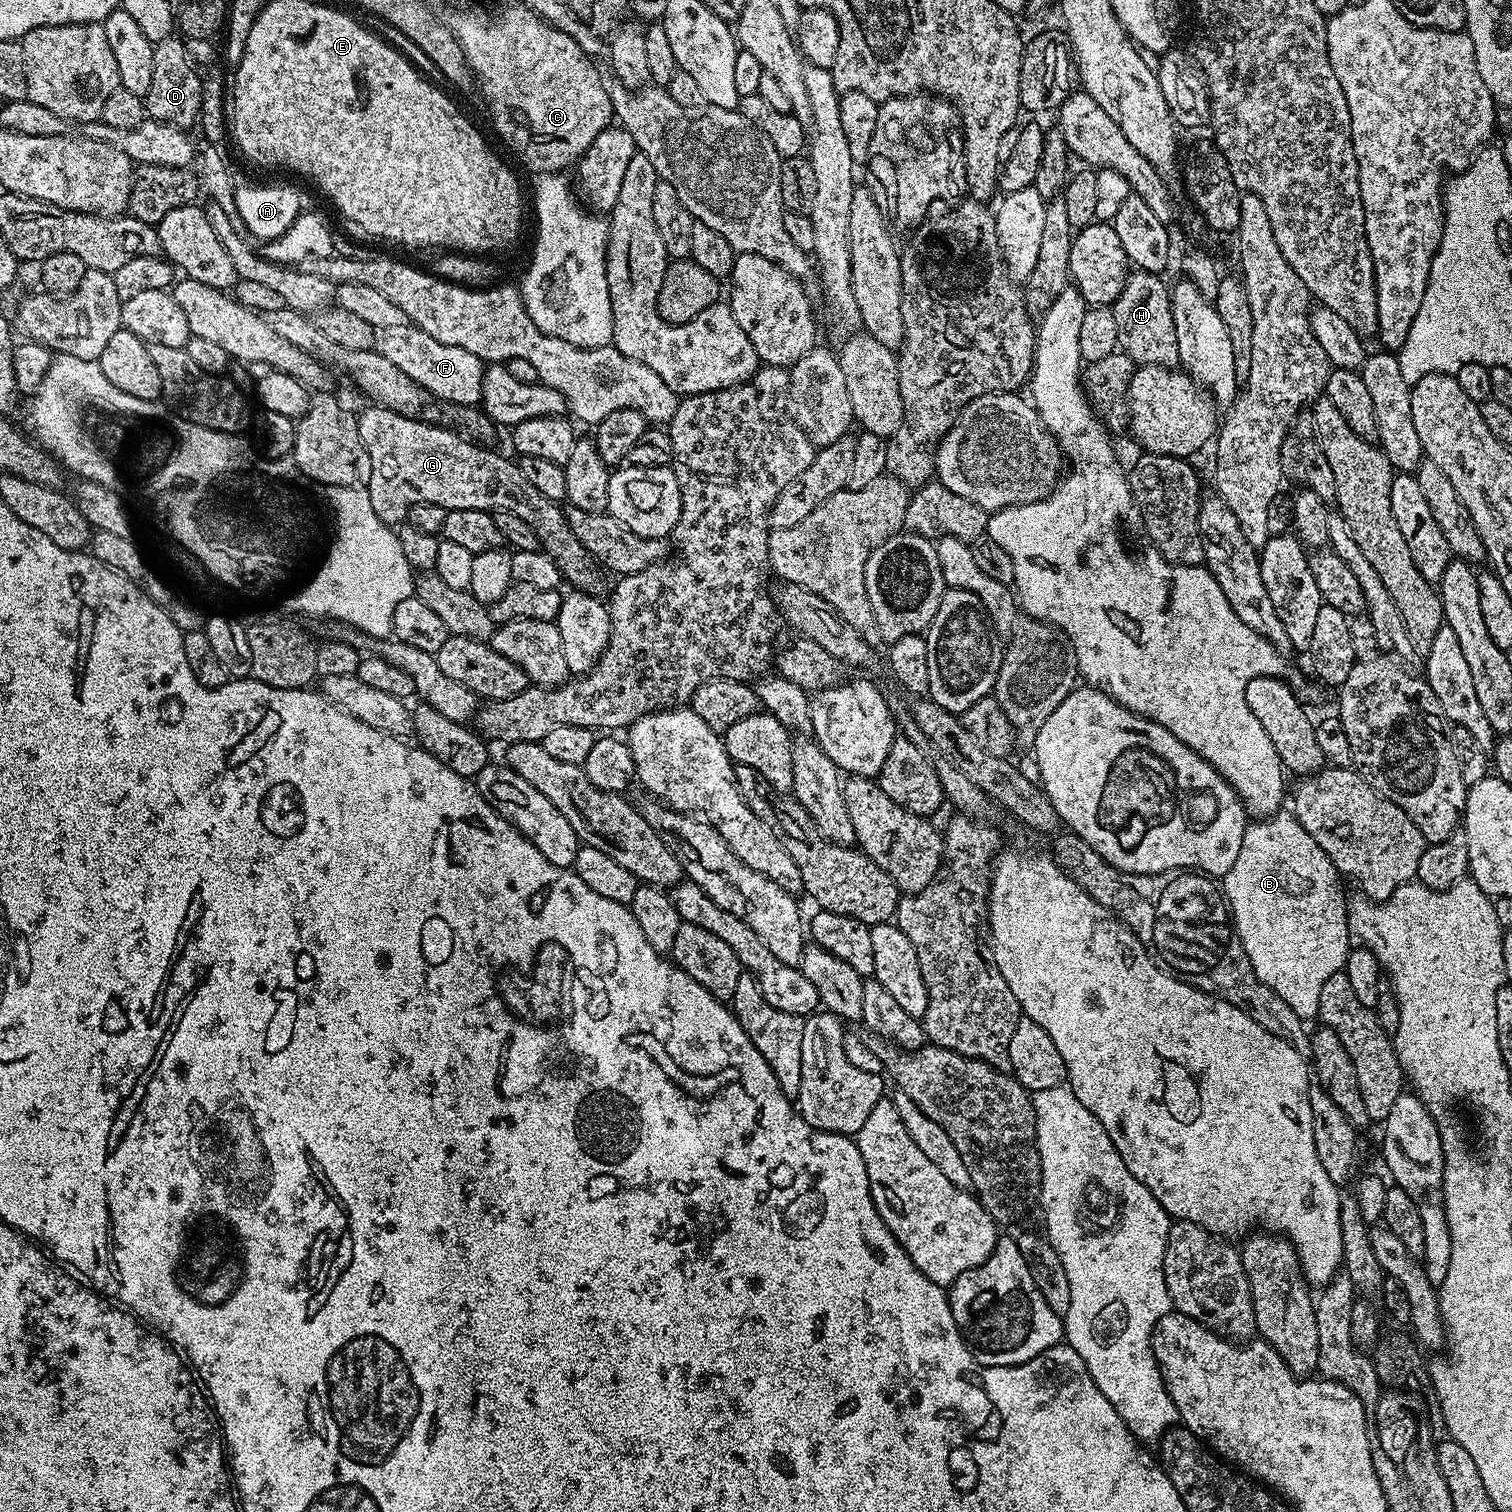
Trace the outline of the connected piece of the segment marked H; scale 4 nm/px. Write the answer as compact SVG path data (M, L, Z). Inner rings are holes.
M1133 271L1122 286L1122 294L1112 303L1114 326L1118 330L1117 349L1128 355L1137 366L1162 366L1176 368L1179 365L1178 337L1171 313L1169 285L1160 281L1155 272Z

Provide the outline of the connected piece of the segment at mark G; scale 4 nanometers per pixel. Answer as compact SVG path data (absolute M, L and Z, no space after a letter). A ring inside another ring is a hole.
M368 406L364 413L362 411L359 413L358 434L370 454L372 463L370 478L366 485L370 494L370 506L374 506L374 514L378 514L378 518L382 518L384 524L399 526L405 523L410 509L422 502L434 502L434 506L442 506L449 510L477 508L491 513L513 512L518 518L522 518L522 522L530 526L530 530L534 530L539 547L547 552L550 558L554 558L561 577L567 583L569 580L573 589L593 594L603 593L604 580L600 577L602 569L582 546L582 542L574 538L574 530L570 530L564 517L564 508L557 501L546 498L546 494L534 490L534 485L522 474L515 459L507 460L506 457L491 452L488 446L481 446L465 438L451 427L437 426L435 423L403 416L394 410L379 406Z

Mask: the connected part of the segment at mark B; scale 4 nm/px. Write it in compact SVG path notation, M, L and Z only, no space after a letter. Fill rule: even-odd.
M1281 810L1275 812L1273 816L1257 819L1245 827L1242 834L1242 850L1238 850L1238 858L1234 858L1234 866L1230 866L1230 870L1222 878L1222 891L1230 909L1232 923L1250 958L1252 972L1258 974L1258 978L1262 978L1262 982L1266 982L1266 986L1270 986L1270 990L1274 990L1274 994L1278 994L1278 998L1282 998L1282 1002L1286 1002L1286 1006L1290 1006L1290 1010L1294 1010L1294 1014L1298 1014L1298 1018L1305 1022L1315 1021L1319 1017L1322 986L1326 986L1326 978L1330 978L1330 974L1344 971L1344 965L1347 962L1350 951L1348 896L1346 891L1344 892L1343 883L1345 884L1345 881L1334 866L1334 862L1330 862L1326 850L1322 850L1322 846L1318 846L1318 842L1314 842L1314 838L1306 834L1302 822L1298 822L1298 818L1288 810Z

